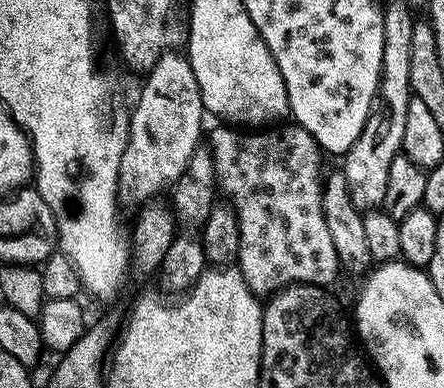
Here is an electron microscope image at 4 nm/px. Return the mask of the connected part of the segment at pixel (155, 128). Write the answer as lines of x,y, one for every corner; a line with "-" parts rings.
175,50
165,52
144,80
137,105
132,105
129,114
129,137
117,179
120,199
136,206
160,197
164,188
166,191
176,184
183,166
187,166
191,154
202,143
201,116
206,115
188,55

